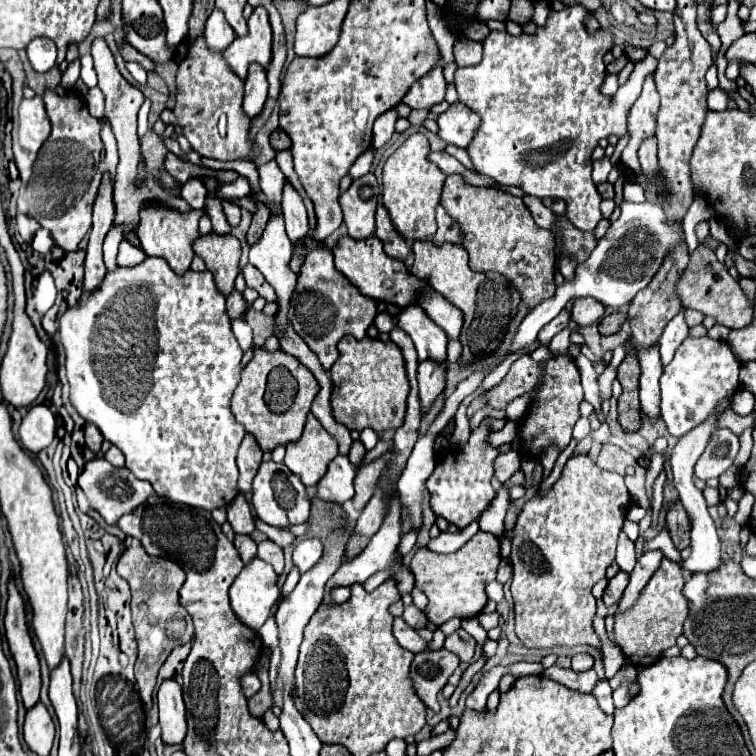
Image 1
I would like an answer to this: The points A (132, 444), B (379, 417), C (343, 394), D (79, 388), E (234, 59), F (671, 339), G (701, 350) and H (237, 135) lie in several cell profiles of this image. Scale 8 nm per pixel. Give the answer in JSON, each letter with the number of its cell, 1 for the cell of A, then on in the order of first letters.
{"A":1,"B":2,"C":2,"D":1,"E":3,"F":4,"G":5,"H":6}

